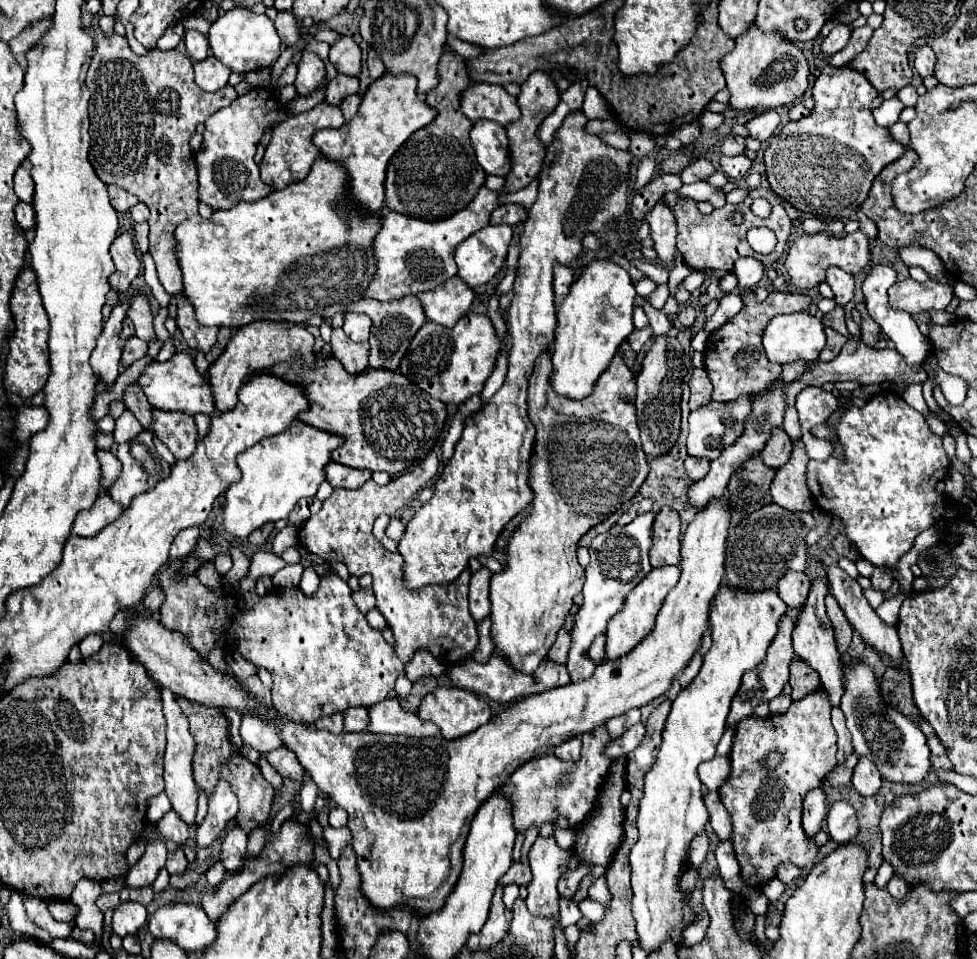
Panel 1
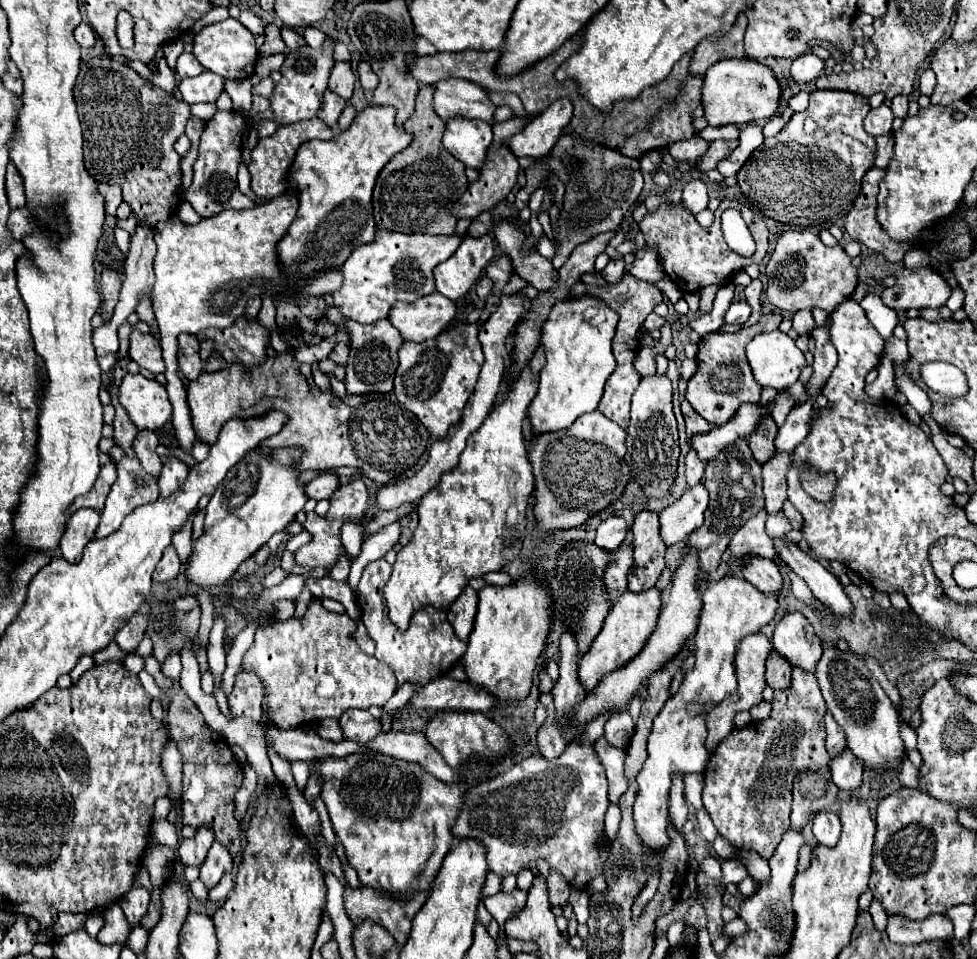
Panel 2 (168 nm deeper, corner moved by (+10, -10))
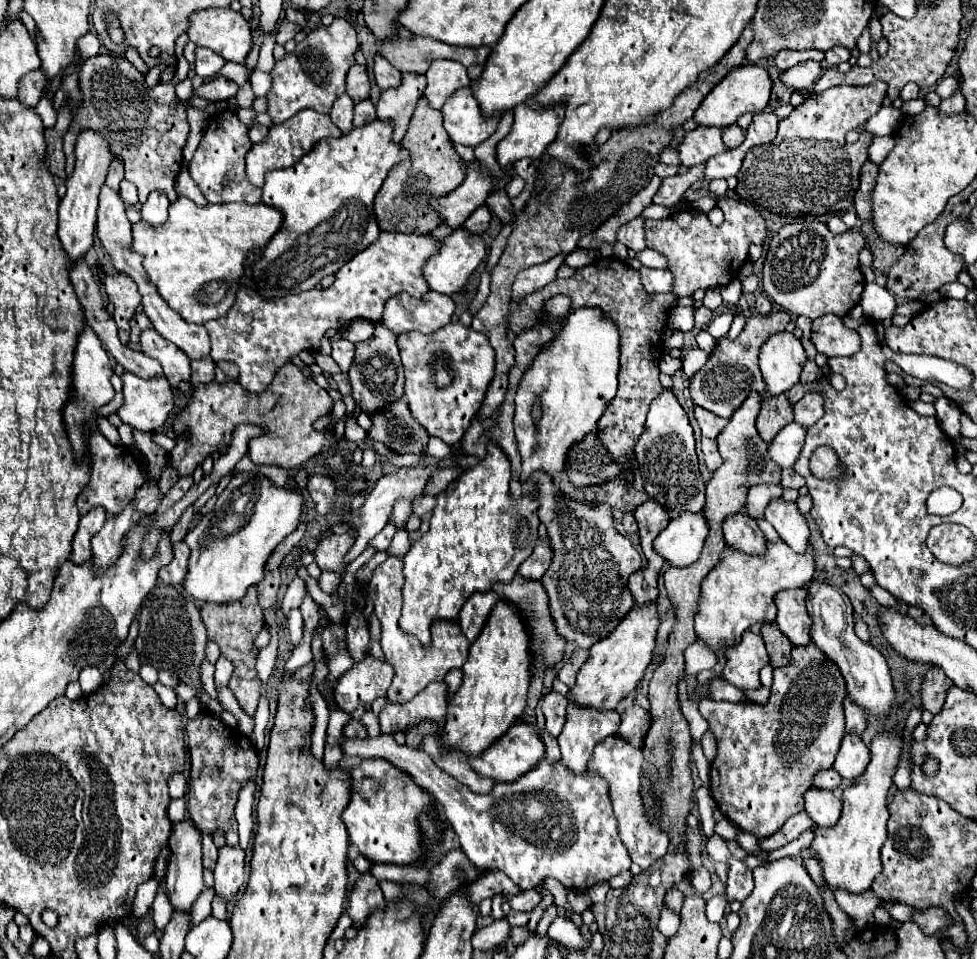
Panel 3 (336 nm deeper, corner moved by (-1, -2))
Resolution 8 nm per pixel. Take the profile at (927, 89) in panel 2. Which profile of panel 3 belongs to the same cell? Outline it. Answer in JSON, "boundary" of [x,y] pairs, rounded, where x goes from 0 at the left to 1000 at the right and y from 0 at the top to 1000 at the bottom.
{"boundary":[[[969,79],[959,86],[959,98],[963,102],[969,102],[973,100],[973,96],[977,96],[977,92],[982,92],[982,83],[975,79]]]}

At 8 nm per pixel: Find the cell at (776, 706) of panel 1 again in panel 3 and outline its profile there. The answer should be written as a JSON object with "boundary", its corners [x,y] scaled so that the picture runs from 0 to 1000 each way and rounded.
{"boundary":[[[777,715],[777,717],[773,717],[773,719],[765,719],[765,722],[763,722],[763,726],[765,726],[765,730],[769,730],[769,732],[783,734],[783,732],[785,732],[785,728],[787,728],[787,717]]]}

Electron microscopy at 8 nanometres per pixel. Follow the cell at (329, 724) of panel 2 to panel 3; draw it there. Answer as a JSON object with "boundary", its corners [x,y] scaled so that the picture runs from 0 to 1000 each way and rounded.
{"boundary":[[[359,751],[359,753],[353,757],[353,767],[355,767],[355,770],[378,770],[376,759],[374,759],[367,751]]]}

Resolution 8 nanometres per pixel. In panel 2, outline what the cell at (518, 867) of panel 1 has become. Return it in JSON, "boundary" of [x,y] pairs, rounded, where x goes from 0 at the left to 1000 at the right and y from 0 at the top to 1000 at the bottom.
{"boundary":[[[532,926],[524,930],[510,930],[502,936],[495,936],[497,949],[510,959],[512,966],[516,966],[516,961],[536,945],[536,941],[538,941],[538,930]]]}

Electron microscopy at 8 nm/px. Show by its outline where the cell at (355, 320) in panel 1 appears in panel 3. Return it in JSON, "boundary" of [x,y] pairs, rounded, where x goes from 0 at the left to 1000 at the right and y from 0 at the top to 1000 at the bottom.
{"boundary":[[[341,352],[339,361],[341,361],[341,369],[339,369],[341,375],[347,380],[349,388],[355,388],[363,369],[363,359],[353,352]]]}

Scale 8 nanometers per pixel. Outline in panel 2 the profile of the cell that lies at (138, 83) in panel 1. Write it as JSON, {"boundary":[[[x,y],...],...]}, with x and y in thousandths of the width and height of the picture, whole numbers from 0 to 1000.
{"boundary":[[[106,60],[104,65],[98,67],[102,69],[84,71],[76,90],[76,102],[80,106],[80,119],[86,136],[88,177],[90,181],[96,184],[98,190],[123,192],[125,204],[133,213],[135,221],[139,223],[141,234],[160,238],[162,231],[172,229],[184,215],[184,194],[186,194],[184,167],[186,165],[180,161],[178,148],[188,140],[188,131],[197,123],[194,108],[158,90],[154,83],[145,81],[135,71],[115,60],[113,63]]]}

